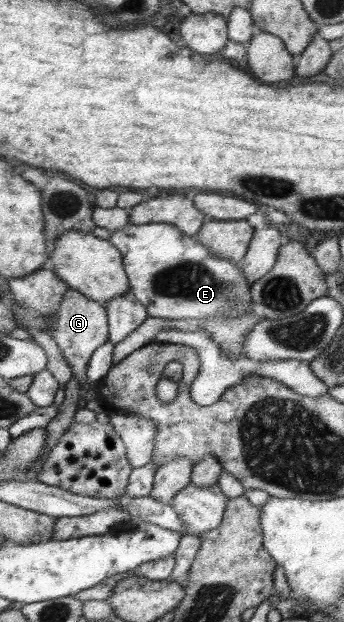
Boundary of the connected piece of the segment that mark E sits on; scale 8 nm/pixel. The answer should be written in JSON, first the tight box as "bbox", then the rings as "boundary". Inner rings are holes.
{"bbox":[109,223,253,320],"boundary":[[[128,223],[122,230],[112,231],[109,241],[122,253],[122,262],[132,294],[145,306],[150,317],[169,319],[224,318],[236,320],[253,310],[250,281],[244,277],[240,266],[230,259],[214,255],[196,236],[188,235],[176,225],[166,223]]]}

